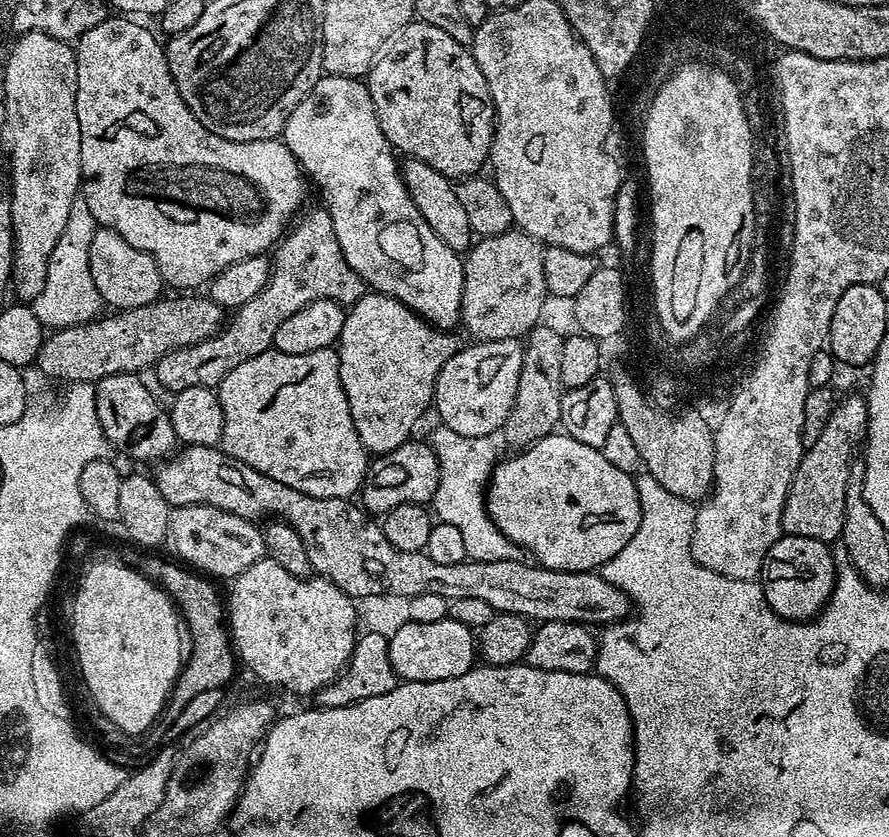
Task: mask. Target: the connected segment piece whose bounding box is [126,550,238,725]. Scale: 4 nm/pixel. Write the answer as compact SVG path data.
M140 550L132 551L136 552L132 552L126 557L128 567L135 568L146 579L153 580L164 589L164 593L172 599L177 612L180 613L187 639L190 641L186 659L183 661L180 673L176 676L168 703L164 705L162 720L165 725L168 725L174 722L178 714L182 713L182 710L199 693L205 693L206 690L227 689L227 684L231 682L232 675L236 672L236 664L238 668L238 657L228 631L226 604L222 599L222 592L220 596L219 590L212 585L215 583L207 575L201 574L175 559L172 559L173 561L163 560L162 557L156 556L160 554L145 554Z

